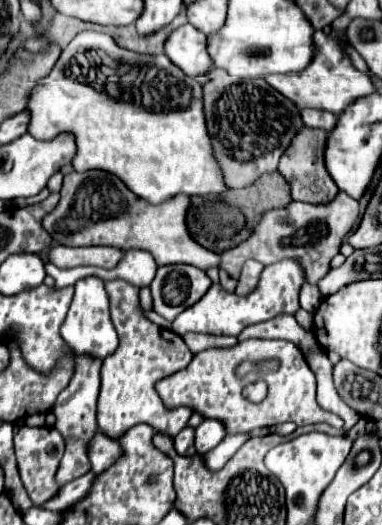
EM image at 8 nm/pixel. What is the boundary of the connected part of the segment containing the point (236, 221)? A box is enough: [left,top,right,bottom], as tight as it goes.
[187,172,291,254]

